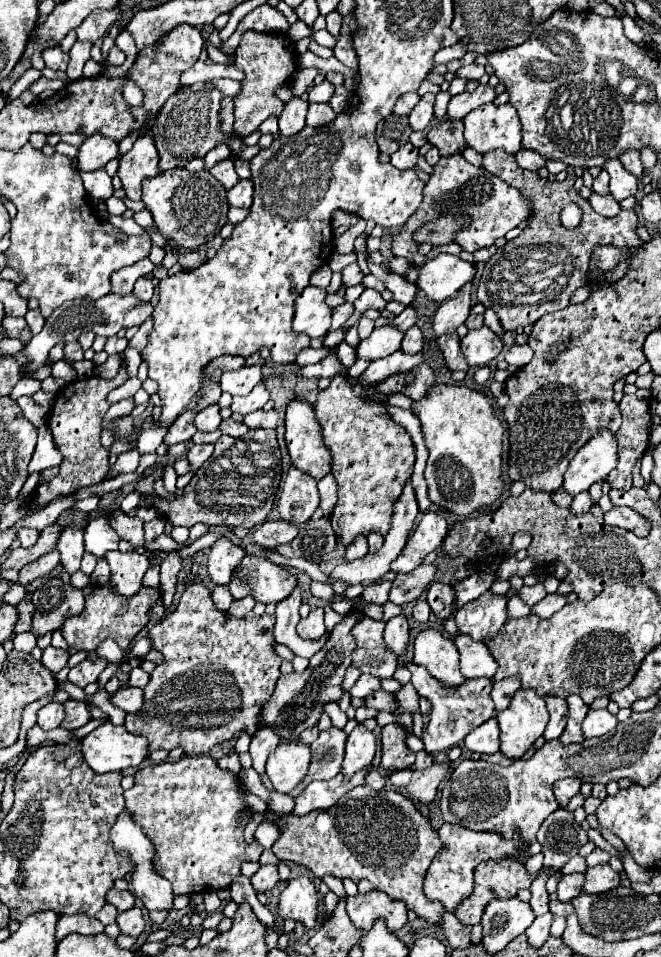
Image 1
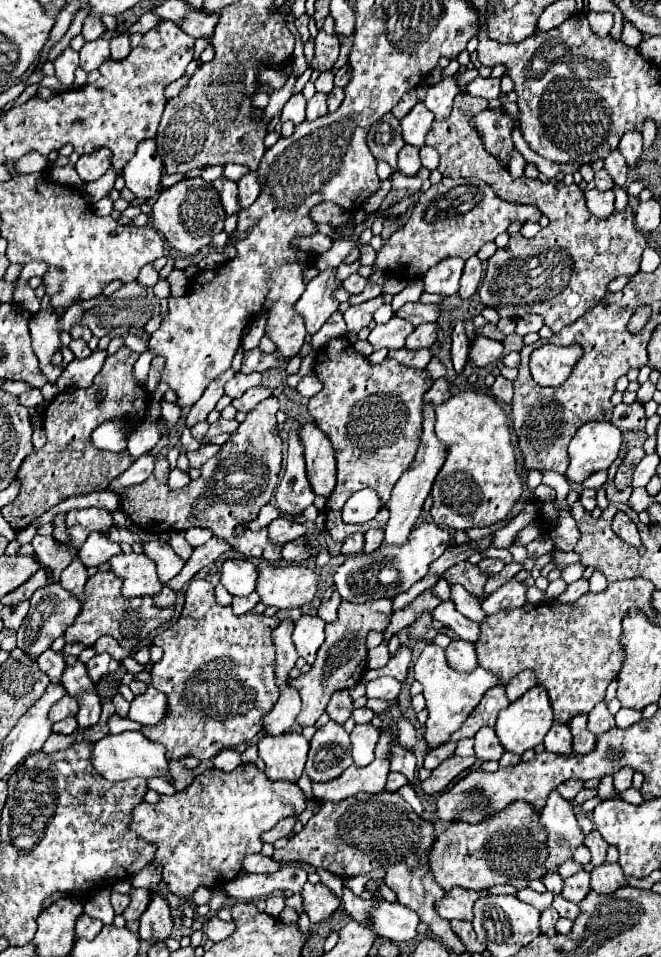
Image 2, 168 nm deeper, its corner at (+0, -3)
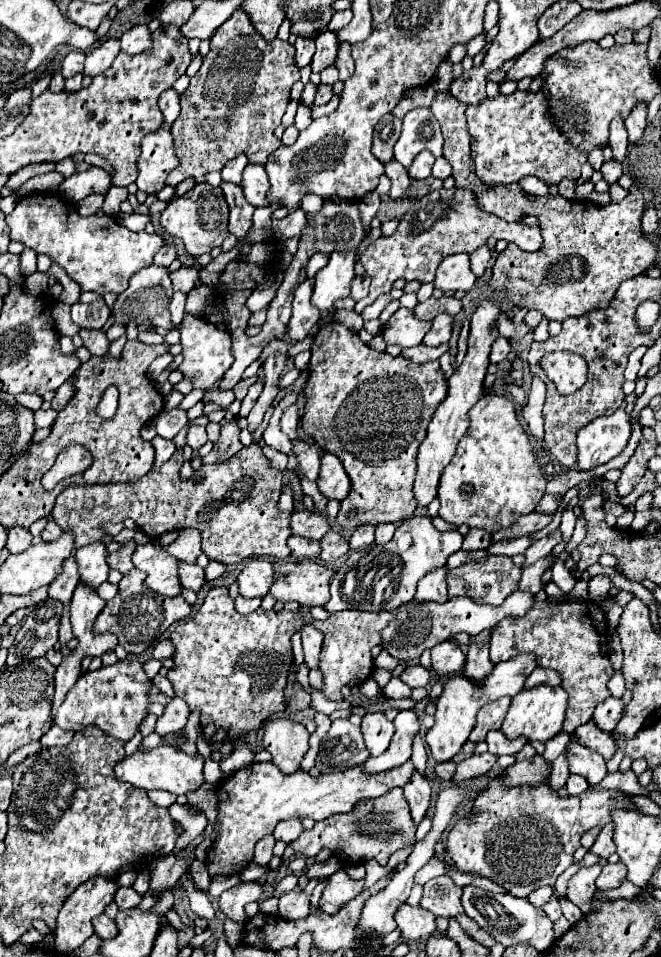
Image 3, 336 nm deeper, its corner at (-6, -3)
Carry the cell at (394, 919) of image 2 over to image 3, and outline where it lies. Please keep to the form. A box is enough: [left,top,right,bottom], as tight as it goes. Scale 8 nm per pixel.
[396,905,436,939]

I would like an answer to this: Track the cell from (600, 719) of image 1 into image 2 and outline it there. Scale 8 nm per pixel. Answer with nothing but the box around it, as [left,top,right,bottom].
[588,703,614,737]

